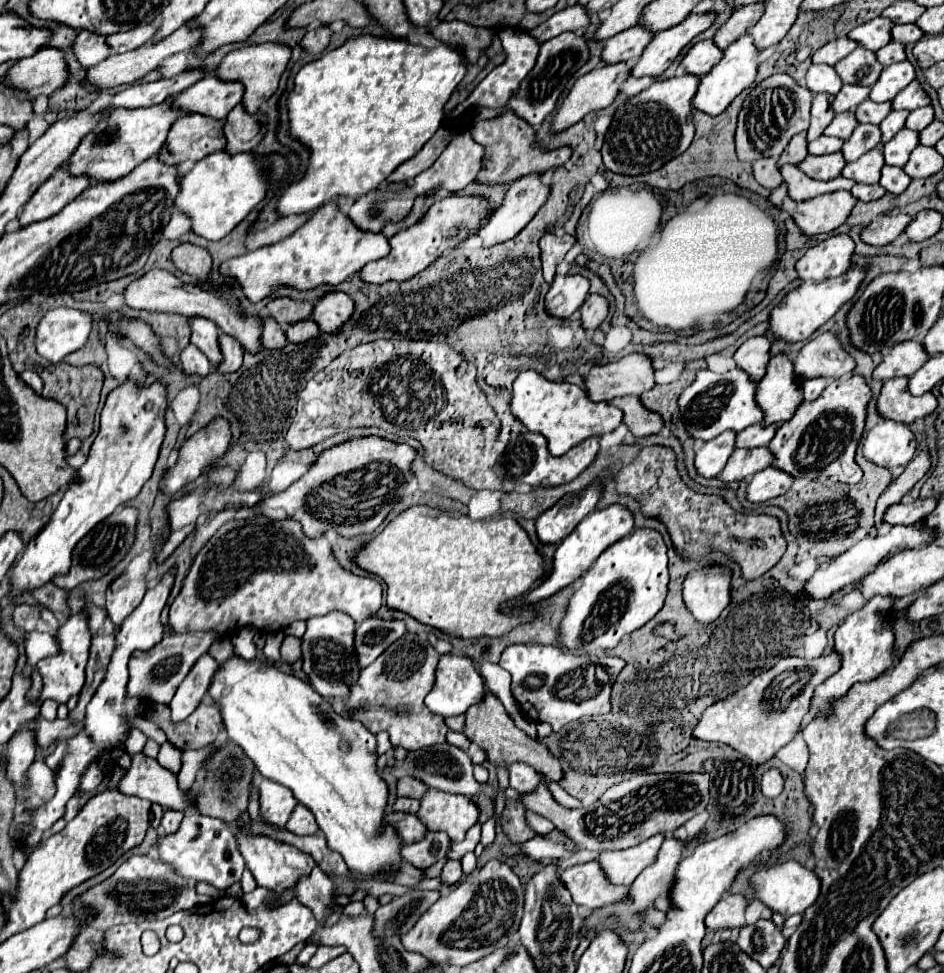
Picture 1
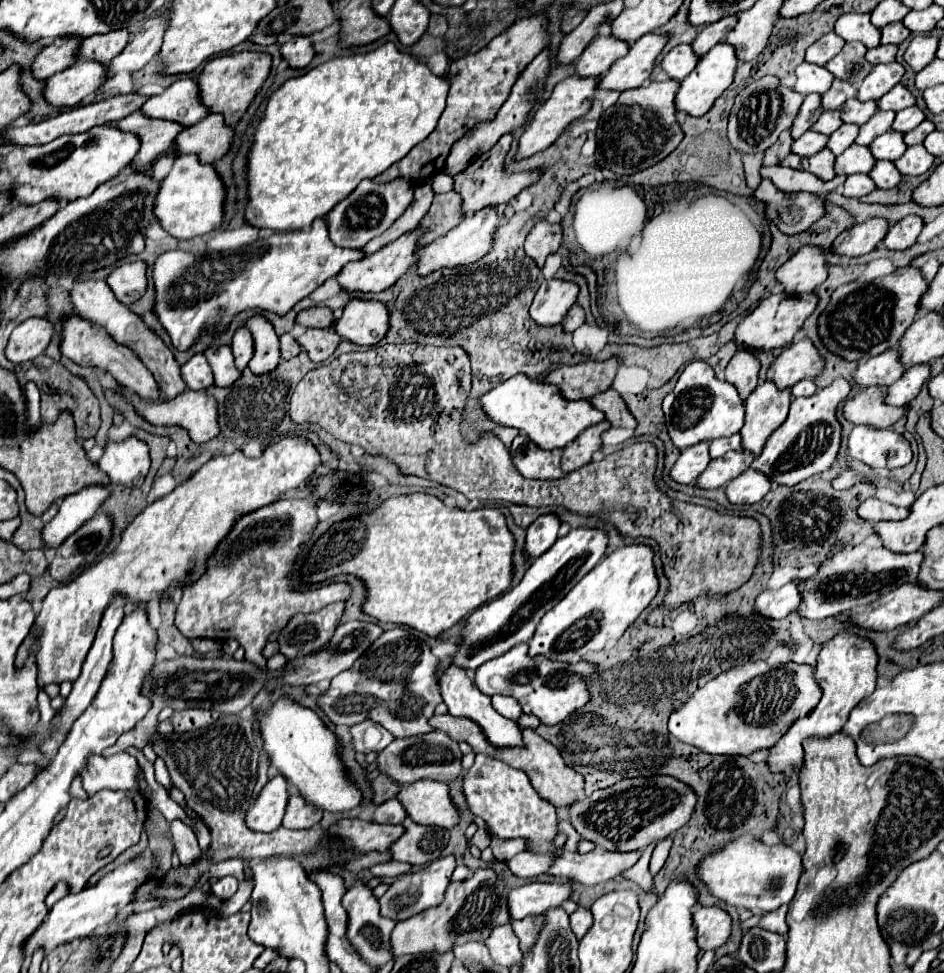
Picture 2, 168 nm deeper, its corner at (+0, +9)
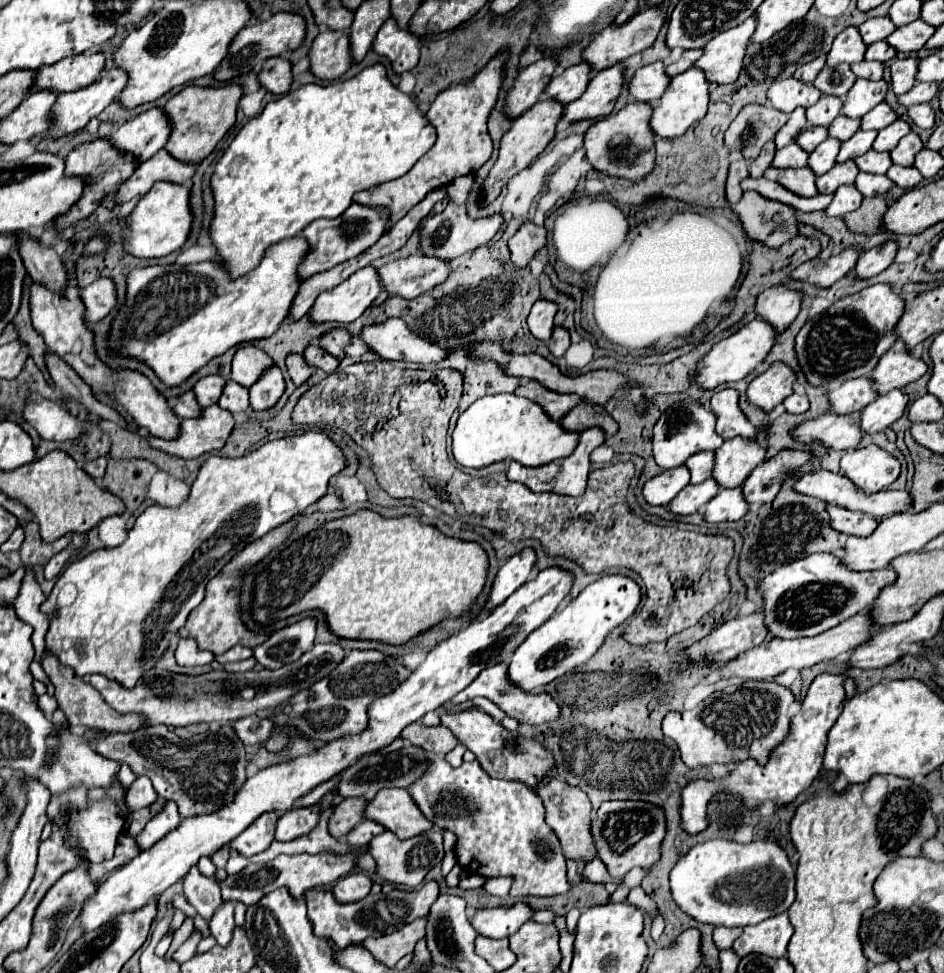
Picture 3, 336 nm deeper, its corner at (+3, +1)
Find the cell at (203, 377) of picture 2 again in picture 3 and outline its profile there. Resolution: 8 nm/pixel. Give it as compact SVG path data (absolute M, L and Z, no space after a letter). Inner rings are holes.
M209 375L209 377L203 377L195 387L195 395L197 395L197 401L203 405L203 407L209 407L209 405L215 405L223 393L223 387L225 387L227 379L225 377L219 377L219 375Z

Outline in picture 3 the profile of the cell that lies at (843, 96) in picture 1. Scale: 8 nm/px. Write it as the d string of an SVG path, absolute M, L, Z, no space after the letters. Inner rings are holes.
M821 95L821 99L807 107L805 111L805 117L807 117L807 125L809 127L827 127L839 113L841 113L841 107L843 107L843 99L839 97L833 97L833 95Z

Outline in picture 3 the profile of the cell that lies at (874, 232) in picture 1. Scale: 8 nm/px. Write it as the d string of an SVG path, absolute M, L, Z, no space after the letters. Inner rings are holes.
M845 249L839 255L829 257L827 261L811 259L807 263L799 265L789 277L795 279L795 281L809 281L815 287L827 289L837 279L847 275L855 267L857 259L859 259L859 251L857 249Z

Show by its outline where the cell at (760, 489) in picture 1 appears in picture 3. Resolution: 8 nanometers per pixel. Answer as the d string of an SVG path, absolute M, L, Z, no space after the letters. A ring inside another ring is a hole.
M741 487L737 489L721 489L705 507L703 517L707 523L723 523L723 521L739 521L747 513L749 505L741 495Z

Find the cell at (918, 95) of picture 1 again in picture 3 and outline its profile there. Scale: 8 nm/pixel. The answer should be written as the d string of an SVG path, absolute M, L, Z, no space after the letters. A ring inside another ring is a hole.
M879 103L879 105L875 105L875 109L871 109L869 113L865 113L861 117L861 129L863 131L869 131L869 129L881 131L887 125L891 125L895 119L897 119L897 115L891 111L891 107L887 103Z

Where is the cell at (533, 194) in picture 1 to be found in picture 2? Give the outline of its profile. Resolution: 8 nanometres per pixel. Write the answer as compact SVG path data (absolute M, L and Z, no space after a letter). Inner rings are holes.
M480 209L480 213L466 215L458 227L448 231L438 241L416 251L418 273L428 275L440 267L456 267L456 265L468 265L468 263L478 261L480 257L484 257L488 253L488 249L492 249L492 245L496 241L496 229L500 227L500 223L502 223L502 219L498 219L498 209Z

